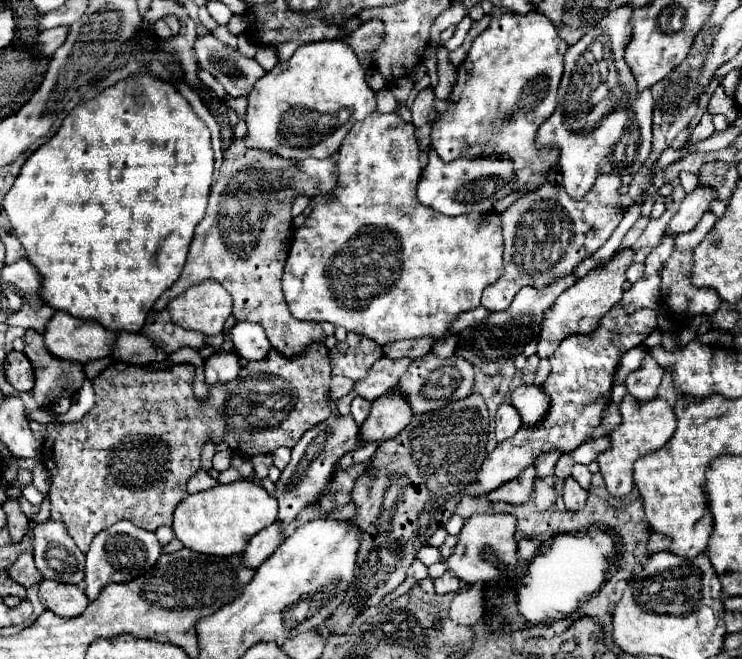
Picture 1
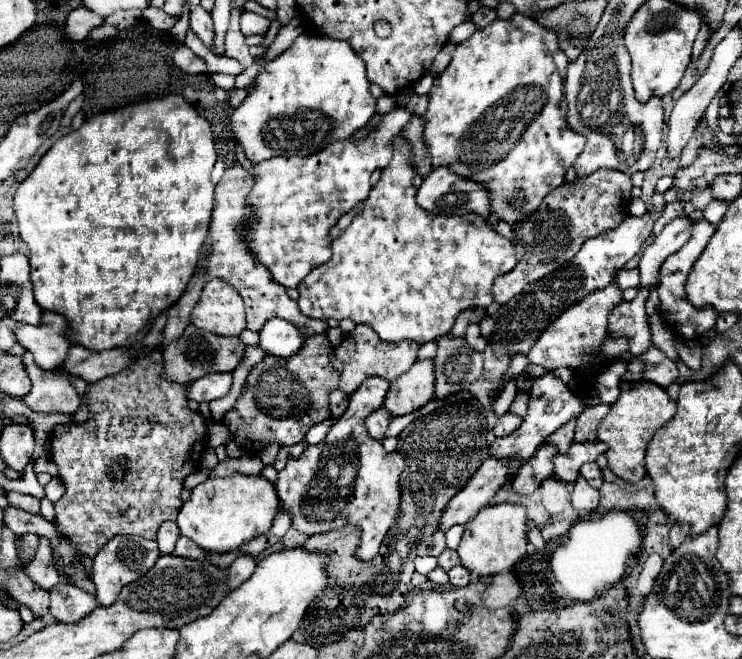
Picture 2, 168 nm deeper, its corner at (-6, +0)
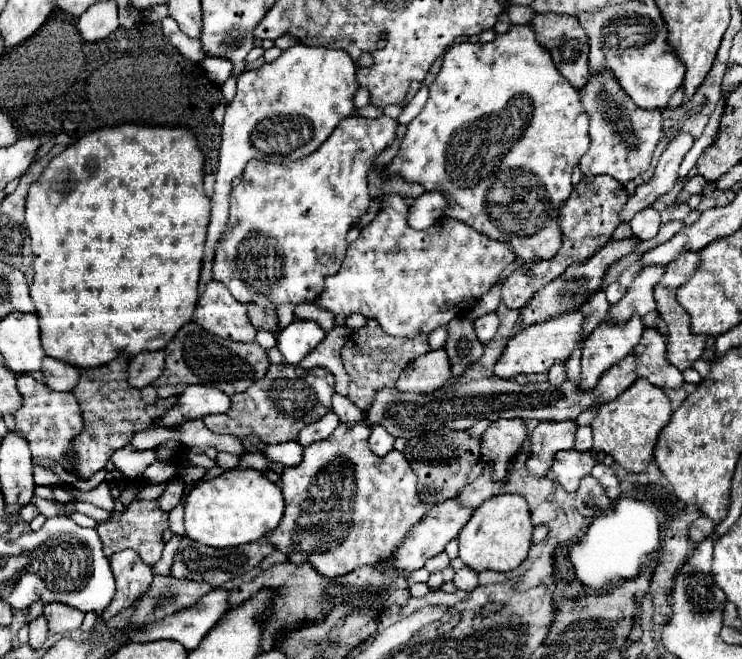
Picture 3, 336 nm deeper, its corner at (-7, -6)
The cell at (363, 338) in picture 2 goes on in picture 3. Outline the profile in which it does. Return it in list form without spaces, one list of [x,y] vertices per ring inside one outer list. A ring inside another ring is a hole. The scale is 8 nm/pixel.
[[[368,319],[368,323],[362,329],[354,331],[348,337],[346,345],[342,347],[342,361],[350,375],[348,399],[356,407],[366,411],[366,407],[370,407],[370,399],[374,397],[374,391],[382,387],[394,387],[400,373],[408,367],[408,363],[412,363],[416,357],[424,355],[426,351],[430,351],[428,335],[420,335],[418,339],[394,339],[392,335],[386,335],[378,327],[376,319]]]

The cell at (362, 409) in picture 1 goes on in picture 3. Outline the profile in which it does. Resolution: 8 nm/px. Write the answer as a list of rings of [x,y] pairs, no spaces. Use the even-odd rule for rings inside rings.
[[[374,427],[368,443],[370,443],[372,453],[378,455],[378,457],[384,457],[394,449],[394,437],[384,427]]]

